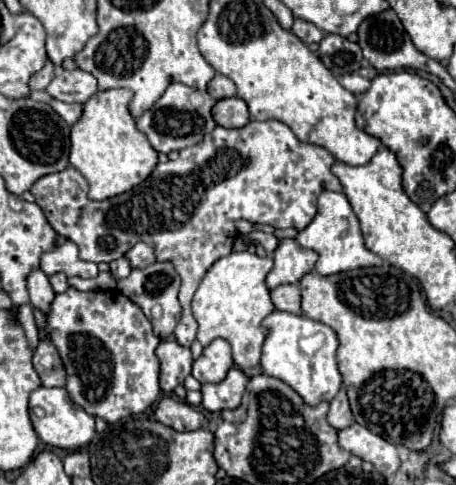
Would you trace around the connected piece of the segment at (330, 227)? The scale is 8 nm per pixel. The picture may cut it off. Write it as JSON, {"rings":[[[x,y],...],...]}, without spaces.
{"rings":[[[324,191],[318,197],[318,213],[312,219],[310,225],[306,225],[302,231],[298,231],[296,241],[318,253],[318,261],[314,265],[314,271],[320,275],[334,275],[340,271],[350,271],[350,269],[360,269],[360,267],[374,267],[380,265],[382,259],[368,251],[364,247],[364,239],[360,233],[358,219],[346,199],[344,193],[334,193],[334,191]]]}

